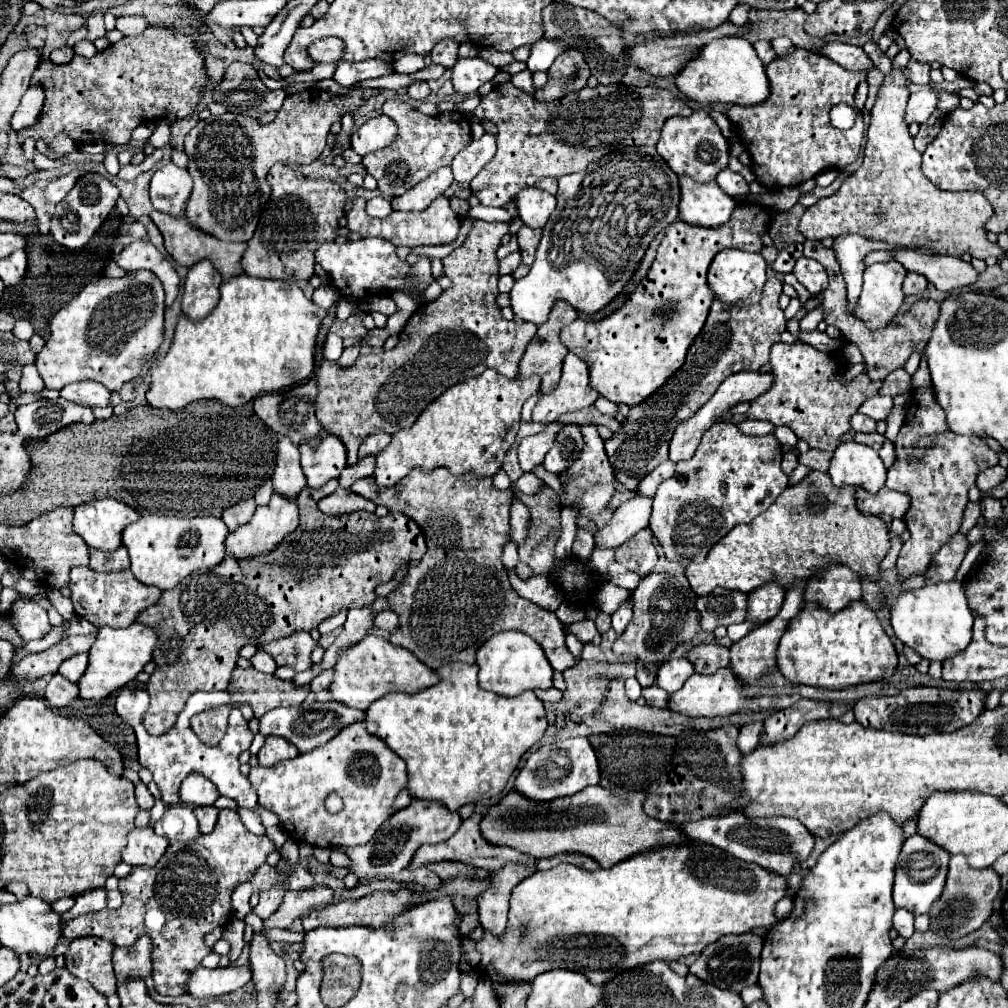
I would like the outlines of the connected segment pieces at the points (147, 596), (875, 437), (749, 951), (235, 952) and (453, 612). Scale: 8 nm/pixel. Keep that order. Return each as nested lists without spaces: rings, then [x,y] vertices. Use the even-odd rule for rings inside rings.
[[[74,567],[70,571],[70,583],[68,589],[72,591],[70,599],[74,605],[74,611],[84,617],[86,621],[96,625],[96,627],[130,627],[136,617],[158,603],[162,591],[158,587],[150,587],[140,583],[130,569],[116,571],[116,573],[96,573],[90,567]]]
[[[856,433],[854,435],[854,439],[858,441],[858,443],[864,443],[864,445],[870,445],[872,449],[876,449],[876,451],[880,451],[882,449],[882,443],[884,443],[884,435],[880,435],[880,433]]]
[[[754,933],[724,935],[700,953],[700,957],[690,965],[690,973],[700,977],[706,983],[720,987],[720,989],[742,991],[744,987],[756,985],[756,981],[758,981],[760,951],[762,951],[762,937],[760,935],[754,935]]]
[[[233,918],[231,922],[224,928],[222,938],[230,943],[230,963],[236,961],[245,945],[243,933],[245,929],[244,920]]]
[[[436,467],[428,473],[422,469],[412,469],[410,475],[400,479],[392,487],[378,487],[374,477],[364,477],[356,481],[350,487],[354,493],[360,493],[366,499],[372,499],[378,505],[390,507],[390,511],[400,511],[402,515],[414,519],[418,527],[422,529],[426,537],[428,551],[424,553],[422,561],[408,571],[406,579],[400,583],[400,587],[388,595],[390,609],[398,613],[400,617],[400,627],[396,633],[390,635],[390,643],[408,649],[414,653],[424,665],[428,667],[440,667],[444,663],[454,663],[454,661],[466,661],[474,663],[476,661],[476,649],[492,637],[496,631],[506,631],[506,629],[520,629],[528,633],[540,647],[544,649],[550,665],[558,671],[564,671],[572,665],[578,663],[574,655],[564,645],[562,639],[562,623],[556,619],[556,615],[524,597],[520,597],[506,575],[504,565],[500,563],[500,551],[504,547],[504,535],[510,533],[508,527],[508,511],[512,503],[512,489],[496,489],[492,485],[492,477],[480,477],[472,471],[454,477],[446,467]]]

